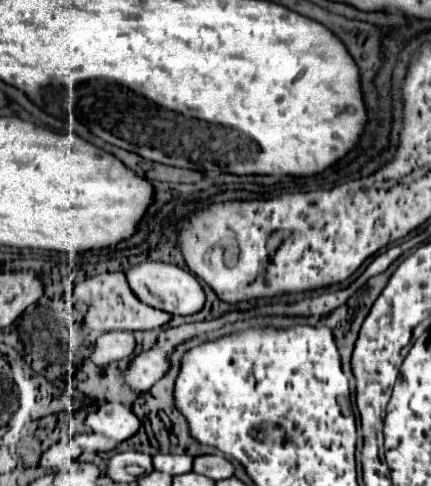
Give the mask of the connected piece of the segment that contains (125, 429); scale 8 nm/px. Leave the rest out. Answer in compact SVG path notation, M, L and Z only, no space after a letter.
M105 403L95 413L87 415L85 421L95 433L103 433L111 439L125 441L139 431L139 419L133 415L131 407L121 403Z

